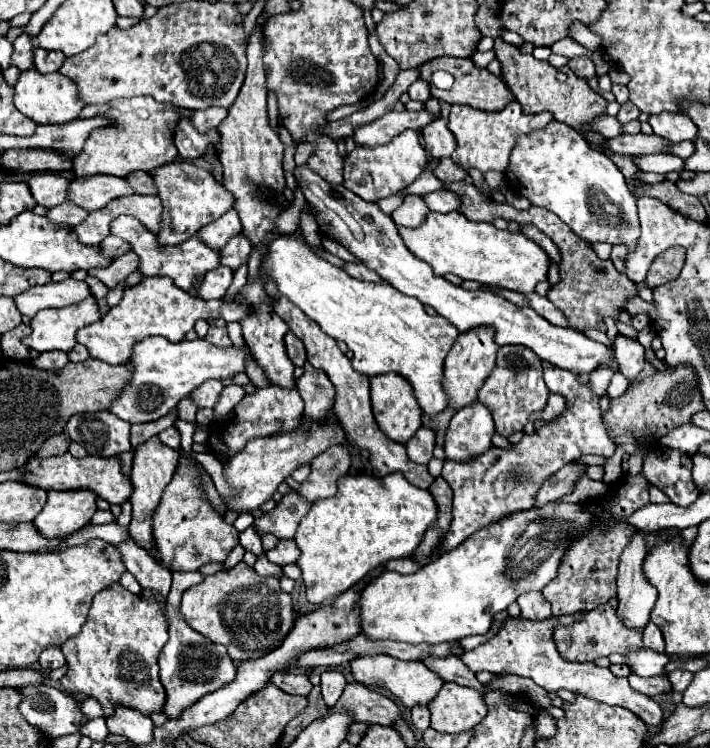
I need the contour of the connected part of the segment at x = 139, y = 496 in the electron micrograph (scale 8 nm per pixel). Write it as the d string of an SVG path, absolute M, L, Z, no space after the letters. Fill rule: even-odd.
M151 438L147 440L143 446L135 448L135 458L133 458L133 470L131 470L131 484L133 484L133 492L131 492L131 504L133 504L133 520L129 524L129 536L135 538L135 542L145 548L153 558L157 556L157 548L155 548L155 540L151 534L151 526L153 526L153 512L157 510L159 502L161 502L161 494L165 490L165 486L171 482L173 472L177 470L177 462L179 462L179 452L171 450L167 446L163 446L159 442L159 438Z

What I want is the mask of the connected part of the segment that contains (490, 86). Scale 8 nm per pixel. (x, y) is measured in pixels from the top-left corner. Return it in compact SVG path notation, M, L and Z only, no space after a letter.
M443 56L443 58L435 58L435 60L431 60L431 62L425 62L425 64L419 66L417 70L419 70L419 78L425 80L425 82L429 82L429 78L431 78L431 74L433 74L435 70L447 70L449 74L453 74L455 82L453 82L453 86L451 86L449 90L439 90L439 88L431 86L431 96L437 98L437 100L445 100L445 102L449 102L449 104L467 104L467 106L473 106L473 108L479 108L479 110L495 112L495 110L501 110L503 106L507 106L507 102L515 100L513 94L507 92L507 86L505 86L505 82L503 82L499 76L487 72L485 68L473 66L473 62L471 62L469 58Z

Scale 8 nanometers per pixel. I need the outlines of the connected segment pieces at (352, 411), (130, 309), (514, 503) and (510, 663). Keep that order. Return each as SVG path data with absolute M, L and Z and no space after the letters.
M271 280L265 284L265 290L275 300L273 310L289 324L289 330L305 344L305 348L307 348L307 360L315 368L325 370L327 376L329 376L329 380L333 382L333 386L335 386L335 406L333 406L335 408L335 416L339 418L339 424L347 432L349 442L353 446L357 446L359 450L369 450L369 462L371 462L373 474L375 476L381 476L381 472L389 472L389 468L395 468L395 470L403 472L403 476L411 484L427 490L431 486L431 482L433 482L433 476L427 472L427 466L409 462L409 456L405 452L405 446L403 444L397 444L397 442L393 442L389 438L385 438L385 434L379 430L379 426L377 426L377 422L373 418L371 400L369 400L369 378L365 374L359 374L351 366L351 360L339 350L337 342L333 338L327 338L327 334L323 334L323 330L319 330L319 326L311 318L307 318L303 312L297 310L295 304L291 304L283 294L279 294L277 286Z
M153 276L143 278L139 284L129 286L125 290L123 300L113 306L99 322L89 324L87 328L79 330L77 342L87 346L93 358L105 360L109 364L125 364L133 356L133 346L143 342L149 336L165 336L171 342L181 342L185 334L193 328L195 320L217 320L225 318L225 322L239 322L247 316L249 306L239 306L235 302L225 304L221 300L199 300L189 292L179 290L171 278Z
M551 362L541 364L547 388L565 398L567 410L561 414L561 418L535 428L533 434L523 434L523 438L511 444L511 448L507 450L491 446L485 454L469 464L459 464L451 460L445 462L441 476L449 482L453 490L453 520L445 538L437 546L439 554L455 550L475 530L493 524L507 514L533 508L535 496L543 482L567 462L579 460L585 454L599 454L605 458L613 456L617 446L603 426L599 396L593 394L591 386L587 382L581 382L577 374L563 370Z
M571 614L571 616L559 616L559 618L549 618L549 620L529 620L525 616L517 616L517 618L507 618L501 626L501 630L485 644L477 646L471 652L465 652L461 656L461 660L473 670L487 670L487 672L513 672L519 676L527 676L533 678L535 684L539 684L545 690L571 690L577 694L583 694L591 700L597 702L605 702L605 704L615 704L615 706L623 706L627 710L631 710L633 714L637 714L641 720L645 720L647 724L661 728L663 724L663 708L649 696L639 694L637 690L633 690L629 686L627 676L619 678L615 676L609 668L599 668L595 664L571 664L567 660L563 660L559 656L559 652L555 650L555 642L553 642L553 628L559 624L571 624L575 618L579 618L579 614Z

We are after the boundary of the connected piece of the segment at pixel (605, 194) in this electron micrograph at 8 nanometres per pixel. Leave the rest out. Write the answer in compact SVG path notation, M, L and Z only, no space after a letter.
M553 120L543 130L519 136L509 158L507 180L531 204L555 212L579 238L591 244L623 244L629 252L637 248L641 226L625 176L607 154L591 150L589 142L571 126Z

